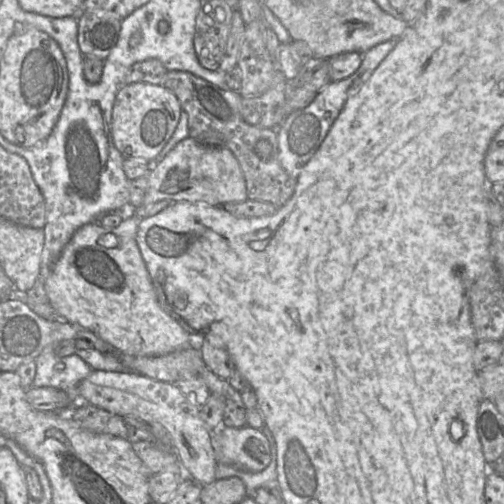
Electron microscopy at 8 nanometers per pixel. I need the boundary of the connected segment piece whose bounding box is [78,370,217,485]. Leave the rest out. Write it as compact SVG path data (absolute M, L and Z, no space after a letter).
M92 370L78 386L82 402L100 407L122 417L133 416L148 424L158 423L169 433L171 449L176 453L186 475L200 485L215 481L217 459L212 446L212 430L193 404L174 383L155 380L136 372Z

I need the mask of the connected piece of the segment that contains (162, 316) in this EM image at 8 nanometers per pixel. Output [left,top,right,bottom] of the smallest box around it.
[45,204,193,356]

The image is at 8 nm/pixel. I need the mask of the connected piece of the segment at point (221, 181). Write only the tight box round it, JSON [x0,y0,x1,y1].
[141,136,247,206]

